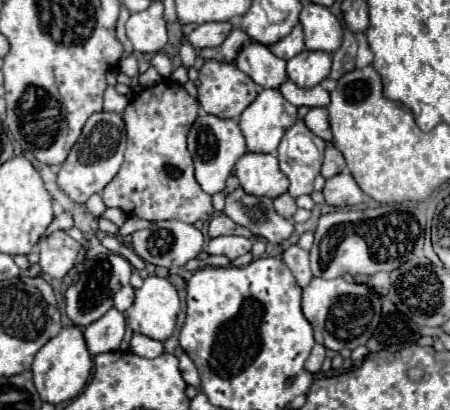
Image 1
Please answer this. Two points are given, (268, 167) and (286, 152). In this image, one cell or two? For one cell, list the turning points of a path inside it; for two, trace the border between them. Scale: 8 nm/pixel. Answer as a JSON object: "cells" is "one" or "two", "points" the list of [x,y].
{"cells":"two","points":[[276,154],[281,171],[288,177],[288,180],[290,181],[290,187],[288,192]]}

